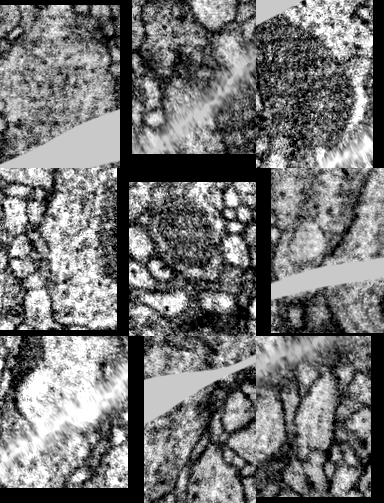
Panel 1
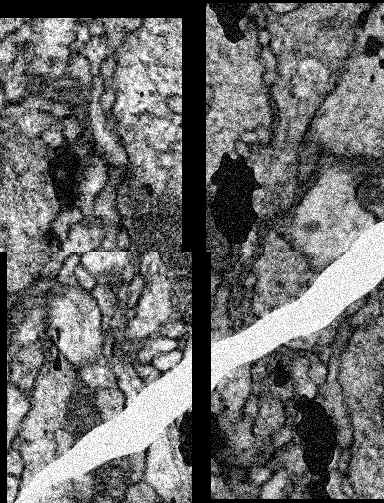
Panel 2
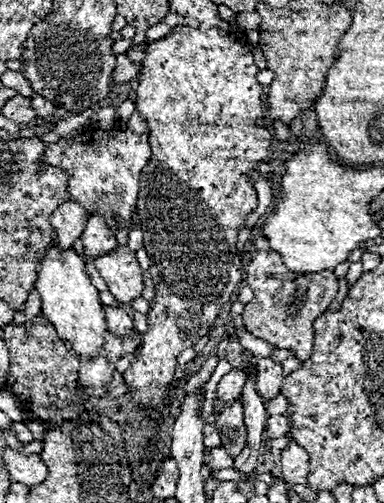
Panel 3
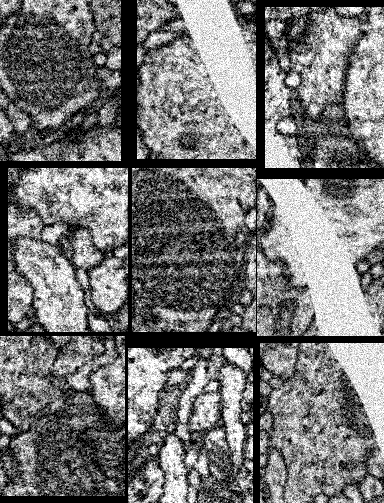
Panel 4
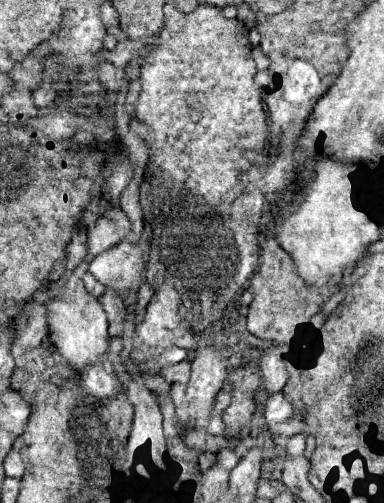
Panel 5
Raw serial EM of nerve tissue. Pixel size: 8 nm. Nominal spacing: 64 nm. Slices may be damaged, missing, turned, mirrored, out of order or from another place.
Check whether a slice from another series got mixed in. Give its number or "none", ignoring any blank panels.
none

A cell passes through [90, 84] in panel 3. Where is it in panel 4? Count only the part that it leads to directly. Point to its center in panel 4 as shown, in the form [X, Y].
[42, 59]

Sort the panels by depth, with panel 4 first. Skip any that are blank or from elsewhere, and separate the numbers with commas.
4, 3, 1, 5, 2

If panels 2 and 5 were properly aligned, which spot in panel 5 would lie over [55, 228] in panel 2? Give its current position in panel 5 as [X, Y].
[85, 217]

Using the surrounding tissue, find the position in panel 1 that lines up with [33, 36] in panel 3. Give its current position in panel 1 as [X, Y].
[150, 191]

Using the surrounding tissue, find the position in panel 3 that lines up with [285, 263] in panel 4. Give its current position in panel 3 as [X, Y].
[292, 245]

